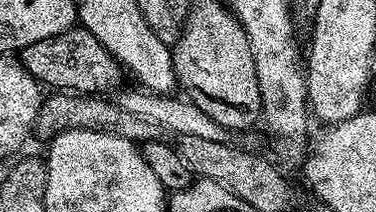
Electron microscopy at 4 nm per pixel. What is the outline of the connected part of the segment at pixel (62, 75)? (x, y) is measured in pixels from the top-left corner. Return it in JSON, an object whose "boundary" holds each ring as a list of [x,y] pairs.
{"boundary":[[[75,26],[69,32],[62,32],[53,36],[51,40],[32,42],[32,46],[21,49],[20,59],[28,74],[32,74],[43,85],[51,84],[54,90],[69,90],[74,94],[106,94],[109,88],[117,89],[124,77],[124,69],[109,50],[90,33],[87,28]]]}

